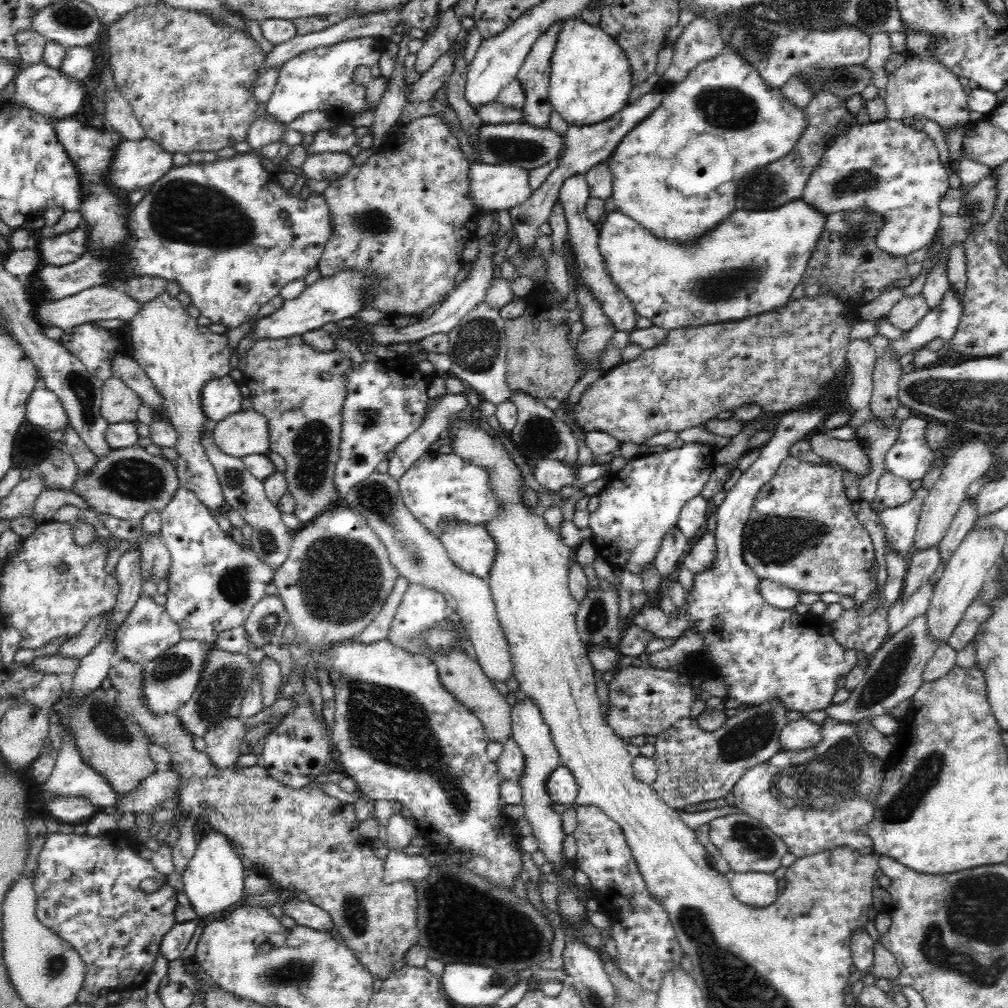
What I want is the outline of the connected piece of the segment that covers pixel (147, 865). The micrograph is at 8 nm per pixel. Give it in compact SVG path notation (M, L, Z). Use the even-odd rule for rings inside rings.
M48 833L42 850L36 858L36 871L31 880L36 894L36 919L52 930L60 939L68 942L84 961L86 974L76 1003L90 1004L100 996L102 988L131 990L144 986L152 972L164 936L173 928L177 892L171 889L152 862L142 859L132 848L120 848L108 838L90 838L83 833ZM150 879L159 883L159 888L146 893L141 885Z

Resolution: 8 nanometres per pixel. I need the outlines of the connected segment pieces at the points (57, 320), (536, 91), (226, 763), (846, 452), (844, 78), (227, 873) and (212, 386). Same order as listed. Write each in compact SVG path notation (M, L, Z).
M104 284L97 287L92 287L78 294L63 298L59 301L51 303L40 303L34 308L34 317L40 323L43 329L56 326L63 331L68 332L72 326L78 326L84 322L92 322L92 320L123 320L130 322L133 316L140 310L138 301L132 299L116 284Z
M562 21L555 22L548 30L535 40L524 65L517 72L516 79L524 89L524 104L522 120L538 129L548 129L551 107L548 94L550 76L550 60L556 45L556 34L562 26Z
M242 718L222 719L218 724L209 728L204 735L205 753L214 767L220 771L233 768L240 758L241 744L246 734Z
M818 430L807 438L812 445L812 451L819 457L840 465L846 471L860 475L860 478L870 475L869 458L860 447L858 440L840 442L828 432Z
M865 65L842 66L842 68L808 68L804 72L796 72L792 77L806 83L810 95L819 92L834 93L834 97L845 101L862 91L872 82L872 72Z
M216 830L204 836L197 844L194 856L188 861L186 872L183 874L183 892L201 924L202 920L206 922L213 919L215 913L226 911L243 899L244 866L226 841L226 837Z
M229 374L214 377L200 388L201 406L206 419L213 425L241 411L245 393L241 383Z

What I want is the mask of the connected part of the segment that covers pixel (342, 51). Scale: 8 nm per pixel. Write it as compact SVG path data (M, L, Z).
M362 36L350 40L343 40L333 46L324 46L307 52L288 60L286 64L278 68L278 78L272 88L270 98L266 100L266 115L276 119L278 123L288 128L296 117L303 115L306 111L325 112L334 124L344 125L348 118L362 110L374 111L366 105L365 88L356 82L352 82L352 75L358 66L368 66L374 78L379 77L378 67L381 54L386 48L387 41L382 38L370 38Z

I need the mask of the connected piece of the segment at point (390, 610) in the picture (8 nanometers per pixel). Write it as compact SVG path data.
M396 577L394 580L394 586L390 596L386 598L382 610L376 614L376 618L367 624L363 631L359 634L358 639L360 642L371 643L377 640L385 639L389 624L393 619L397 606L400 603L404 592L406 592L406 586L409 582L402 577Z

